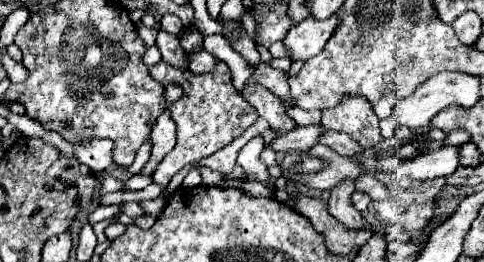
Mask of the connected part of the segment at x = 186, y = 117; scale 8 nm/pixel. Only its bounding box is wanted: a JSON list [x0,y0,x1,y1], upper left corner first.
[149,62,259,188]

